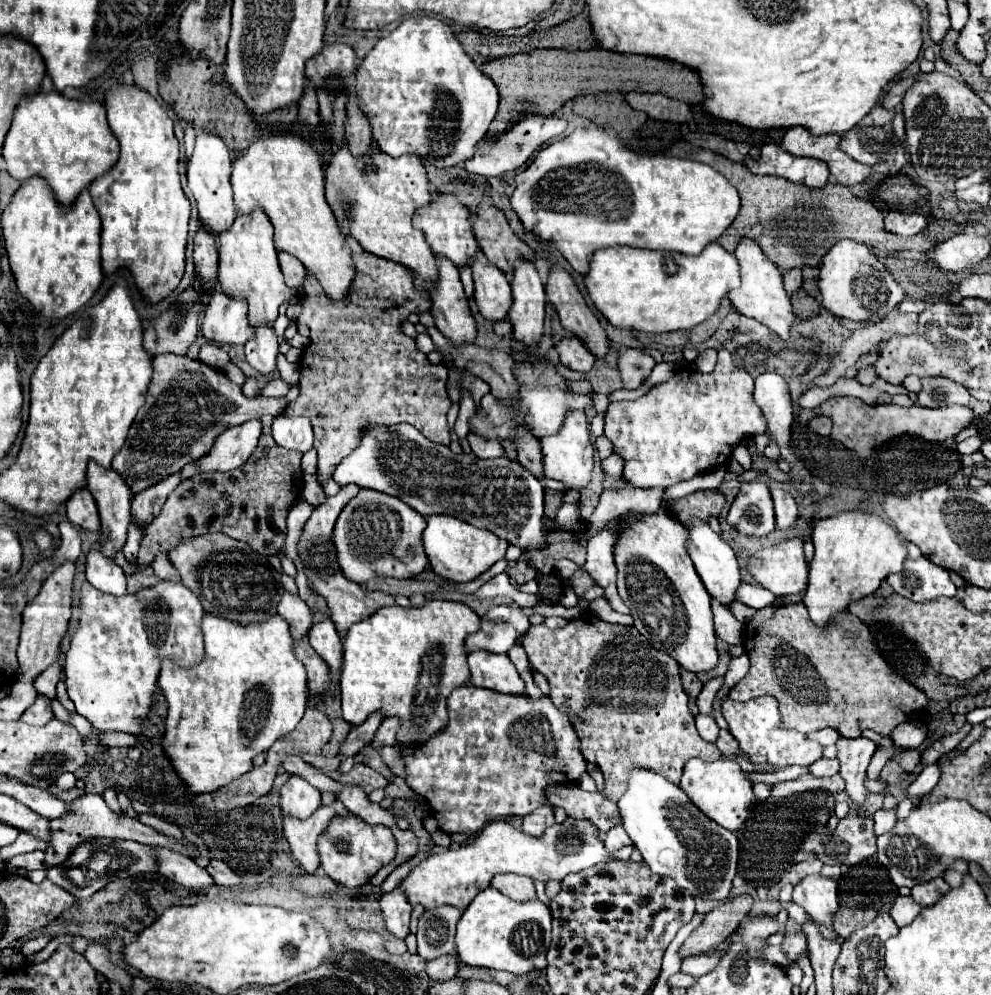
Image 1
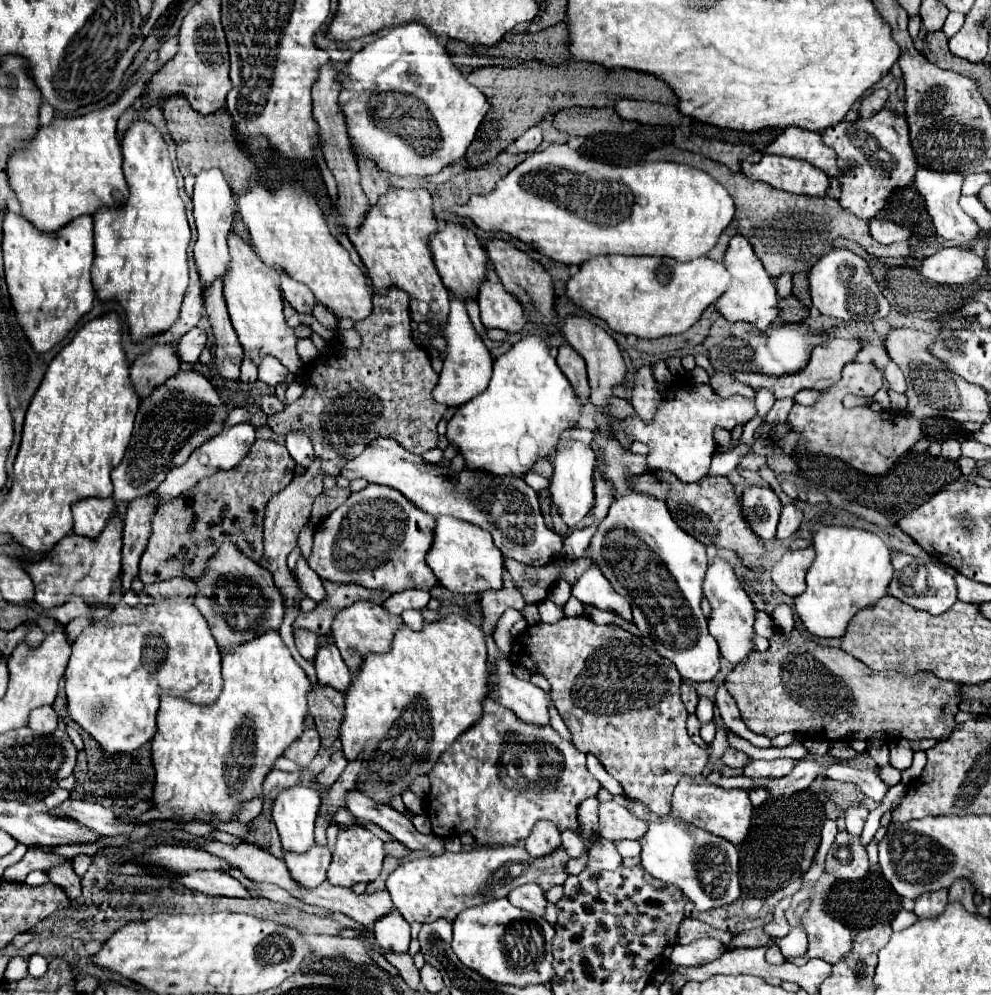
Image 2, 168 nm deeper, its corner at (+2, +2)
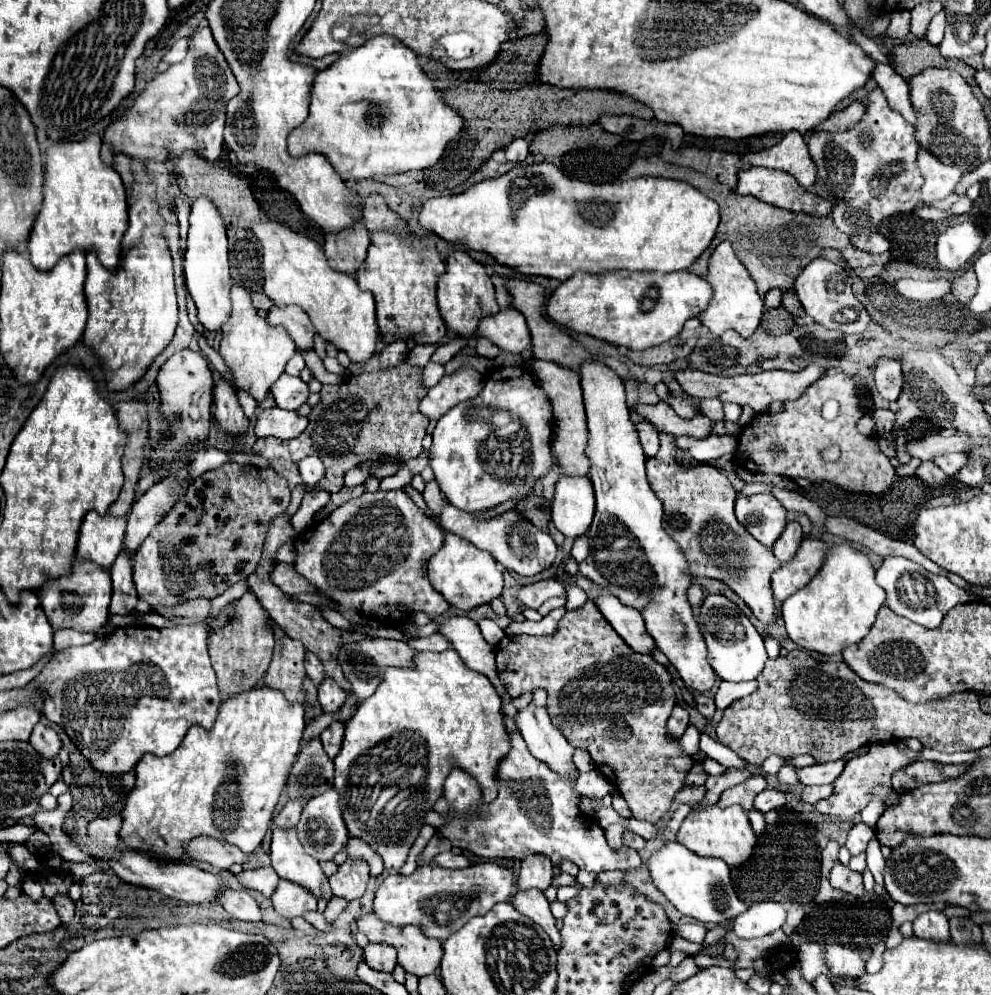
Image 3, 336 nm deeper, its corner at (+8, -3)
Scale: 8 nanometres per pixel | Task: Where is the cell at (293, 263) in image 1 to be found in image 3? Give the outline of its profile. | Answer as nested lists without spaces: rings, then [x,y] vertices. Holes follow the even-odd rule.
[[[274,304],[268,312],[268,320],[270,320],[270,324],[284,326],[288,330],[288,334],[292,336],[292,340],[296,342],[298,350],[312,348],[312,338],[314,338],[316,330],[310,322],[310,316],[300,306]]]

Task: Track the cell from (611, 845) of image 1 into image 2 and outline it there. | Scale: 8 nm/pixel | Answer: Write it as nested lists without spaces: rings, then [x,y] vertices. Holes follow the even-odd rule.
[[[600,839],[596,843],[596,847],[590,847],[588,851],[588,865],[586,869],[594,869],[594,871],[614,871],[616,867],[620,867],[622,857],[618,855],[614,841],[608,839]]]

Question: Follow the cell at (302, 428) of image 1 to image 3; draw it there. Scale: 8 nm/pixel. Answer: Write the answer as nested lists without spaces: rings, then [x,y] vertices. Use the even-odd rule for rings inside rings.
[[[308,456],[298,462],[298,472],[306,486],[314,486],[324,476],[324,466],[316,456]]]

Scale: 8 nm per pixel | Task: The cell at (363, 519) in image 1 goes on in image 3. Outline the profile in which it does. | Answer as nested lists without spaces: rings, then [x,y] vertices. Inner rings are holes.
[[[378,490],[374,494],[366,492],[360,498],[344,502],[318,526],[314,524],[306,528],[294,540],[294,548],[298,552],[294,568],[298,574],[306,576],[314,586],[318,586],[330,600],[342,604],[344,608],[358,608],[366,616],[376,616],[384,622],[398,624],[402,620],[402,612],[424,610],[430,614],[430,618],[436,618],[448,610],[448,602],[432,588],[426,576],[428,558],[436,554],[440,546],[442,528],[430,522],[430,518],[404,490]]]

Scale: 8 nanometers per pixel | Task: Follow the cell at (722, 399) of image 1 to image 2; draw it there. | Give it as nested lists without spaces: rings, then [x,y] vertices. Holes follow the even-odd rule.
[[[700,385],[696,393],[688,393],[686,389],[672,389],[670,397],[664,399],[658,407],[656,419],[652,423],[644,423],[638,415],[624,419],[628,423],[628,435],[634,441],[642,441],[650,445],[648,453],[648,469],[668,469],[672,471],[680,481],[692,483],[700,481],[708,469],[712,455],[716,451],[716,441],[712,437],[714,427],[734,429],[736,425],[746,425],[756,415],[754,401],[732,395],[728,399],[722,399],[714,393],[710,385]]]

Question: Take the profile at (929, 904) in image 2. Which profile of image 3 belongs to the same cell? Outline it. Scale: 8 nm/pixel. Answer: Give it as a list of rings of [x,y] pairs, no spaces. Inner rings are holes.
[[[940,910],[922,912],[922,914],[914,920],[914,936],[926,938],[926,940],[936,940],[936,942],[950,940],[948,918],[946,918]]]

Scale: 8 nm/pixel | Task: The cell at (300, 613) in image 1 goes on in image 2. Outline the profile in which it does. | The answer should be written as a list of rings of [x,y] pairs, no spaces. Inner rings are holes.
[[[294,629],[294,639],[296,639],[296,647],[298,647],[300,655],[308,661],[314,661],[316,653],[318,653],[318,635],[310,633],[310,631]]]

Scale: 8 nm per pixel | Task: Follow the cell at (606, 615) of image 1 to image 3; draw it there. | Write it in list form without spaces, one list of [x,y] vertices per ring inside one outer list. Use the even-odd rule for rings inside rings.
[[[694,694],[697,710],[706,718],[712,718],[716,710],[713,698],[703,694]]]

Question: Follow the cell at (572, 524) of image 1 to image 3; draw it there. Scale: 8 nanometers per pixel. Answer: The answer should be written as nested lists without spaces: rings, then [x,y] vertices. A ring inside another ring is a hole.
[[[562,474],[552,500],[552,522],[570,538],[584,534],[594,518],[594,490],[586,476]]]

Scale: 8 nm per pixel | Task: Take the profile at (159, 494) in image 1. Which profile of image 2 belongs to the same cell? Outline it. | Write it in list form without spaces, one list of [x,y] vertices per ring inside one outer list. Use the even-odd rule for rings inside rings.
[[[138,497],[128,503],[124,513],[124,533],[122,533],[122,593],[130,591],[130,583],[138,577],[138,561],[146,549],[150,537],[150,521],[156,511],[156,497]]]

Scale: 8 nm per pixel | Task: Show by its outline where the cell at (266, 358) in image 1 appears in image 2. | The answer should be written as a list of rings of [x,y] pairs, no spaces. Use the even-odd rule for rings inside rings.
[[[264,357],[264,361],[258,367],[258,379],[264,381],[266,385],[282,385],[290,379],[290,373],[284,365],[280,365],[274,357]]]

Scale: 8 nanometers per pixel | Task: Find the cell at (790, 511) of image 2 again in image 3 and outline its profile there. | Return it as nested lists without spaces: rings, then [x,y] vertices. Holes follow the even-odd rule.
[[[796,520],[794,522],[786,522],[786,528],[780,534],[780,538],[774,542],[772,552],[784,564],[796,554],[800,542],[802,542],[802,526]]]

